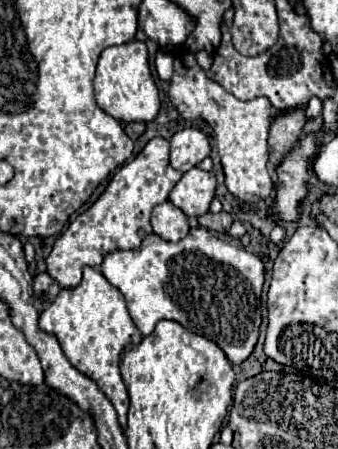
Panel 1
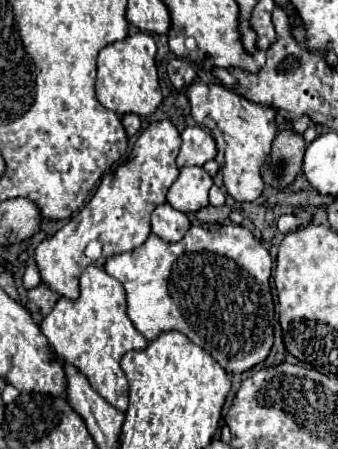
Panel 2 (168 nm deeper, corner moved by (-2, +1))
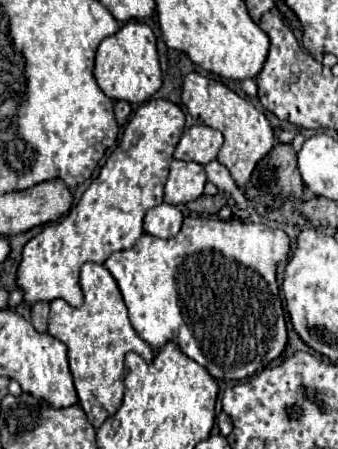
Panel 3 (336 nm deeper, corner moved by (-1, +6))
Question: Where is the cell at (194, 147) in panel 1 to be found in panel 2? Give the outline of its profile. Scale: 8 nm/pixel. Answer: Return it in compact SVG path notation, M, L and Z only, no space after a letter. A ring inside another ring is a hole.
M187 127L181 133L181 151L177 155L177 165L205 165L207 161L215 159L217 147L213 137L201 127Z

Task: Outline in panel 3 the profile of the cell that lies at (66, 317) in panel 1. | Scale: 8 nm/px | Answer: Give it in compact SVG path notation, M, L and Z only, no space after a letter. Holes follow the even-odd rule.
M86 262L80 270L80 286L84 292L84 304L80 308L74 308L60 298L50 302L48 334L66 344L80 406L86 412L88 422L94 428L100 428L104 420L114 416L122 406L124 356L128 352L138 352L144 360L152 360L154 350L134 332L118 284L104 264Z

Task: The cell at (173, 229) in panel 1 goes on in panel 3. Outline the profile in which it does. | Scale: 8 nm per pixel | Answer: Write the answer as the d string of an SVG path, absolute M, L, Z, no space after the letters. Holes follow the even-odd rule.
M162 202L146 212L144 230L158 238L172 238L180 232L182 220L184 220L184 216L176 206Z

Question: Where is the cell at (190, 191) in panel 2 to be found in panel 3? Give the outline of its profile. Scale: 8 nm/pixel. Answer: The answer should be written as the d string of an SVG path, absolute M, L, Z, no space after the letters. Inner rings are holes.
M174 160L164 190L164 202L188 204L204 194L204 184L206 184L204 166L196 162Z

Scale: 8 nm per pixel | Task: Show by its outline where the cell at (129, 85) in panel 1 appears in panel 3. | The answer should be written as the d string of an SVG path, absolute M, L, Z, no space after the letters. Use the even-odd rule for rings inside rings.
M128 22L116 34L108 36L96 50L94 78L100 90L112 100L126 100L130 104L148 102L162 86L156 36L152 28L144 22Z

